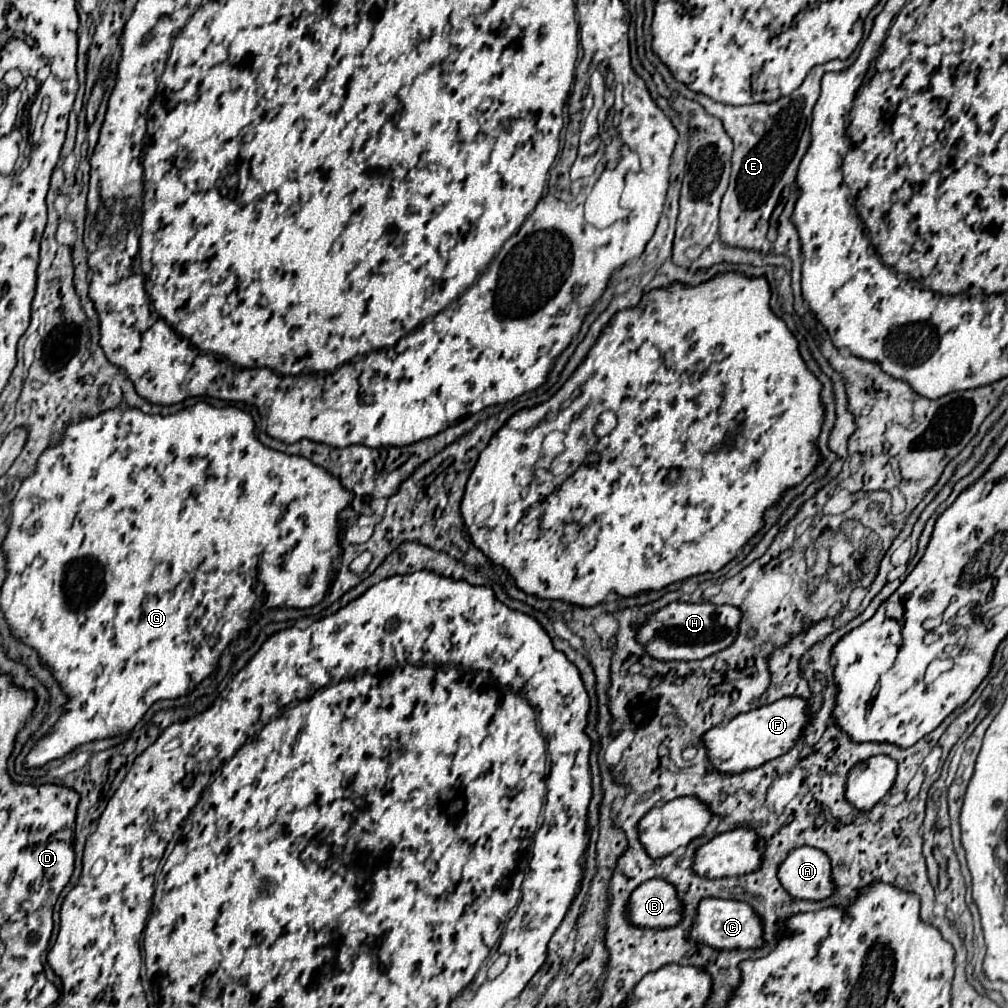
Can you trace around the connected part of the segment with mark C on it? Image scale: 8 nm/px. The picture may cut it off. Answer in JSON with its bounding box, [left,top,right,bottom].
[691,899,765,949]

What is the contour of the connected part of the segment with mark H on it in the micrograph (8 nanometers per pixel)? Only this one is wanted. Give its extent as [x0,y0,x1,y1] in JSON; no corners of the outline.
[637,603,741,661]

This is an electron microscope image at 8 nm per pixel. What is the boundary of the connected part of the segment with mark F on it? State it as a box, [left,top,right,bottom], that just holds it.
[703,697,813,773]

